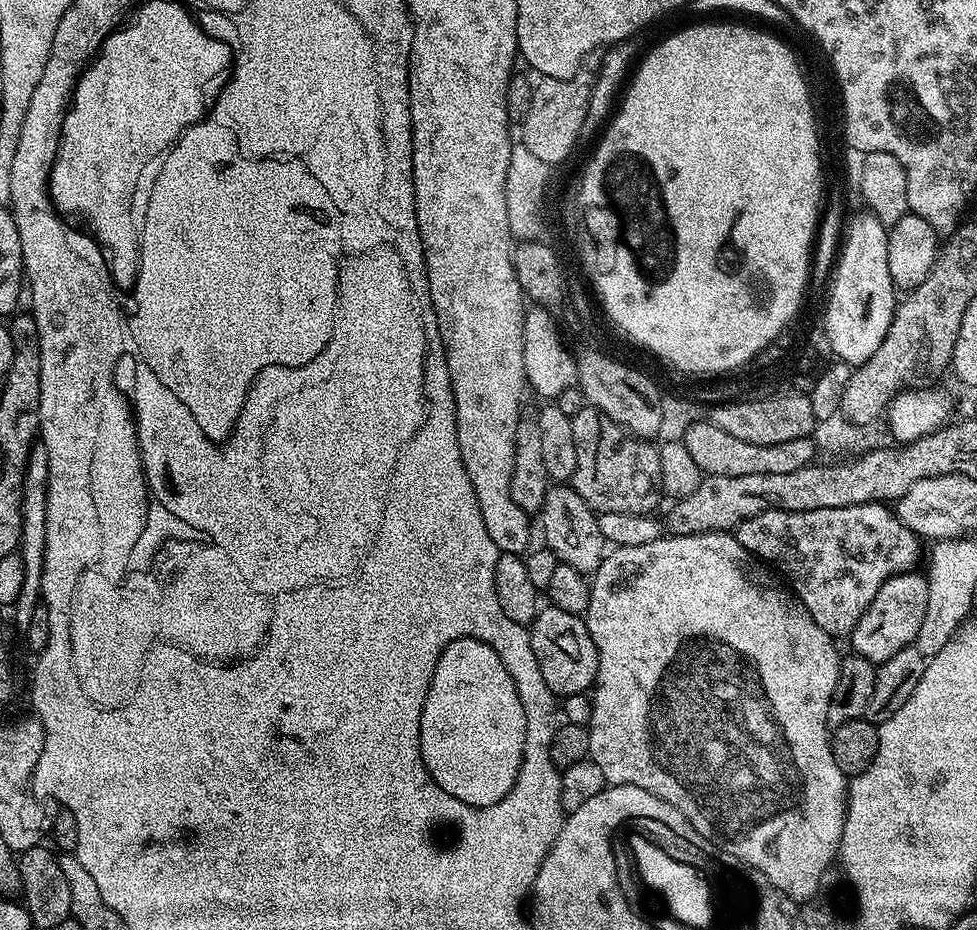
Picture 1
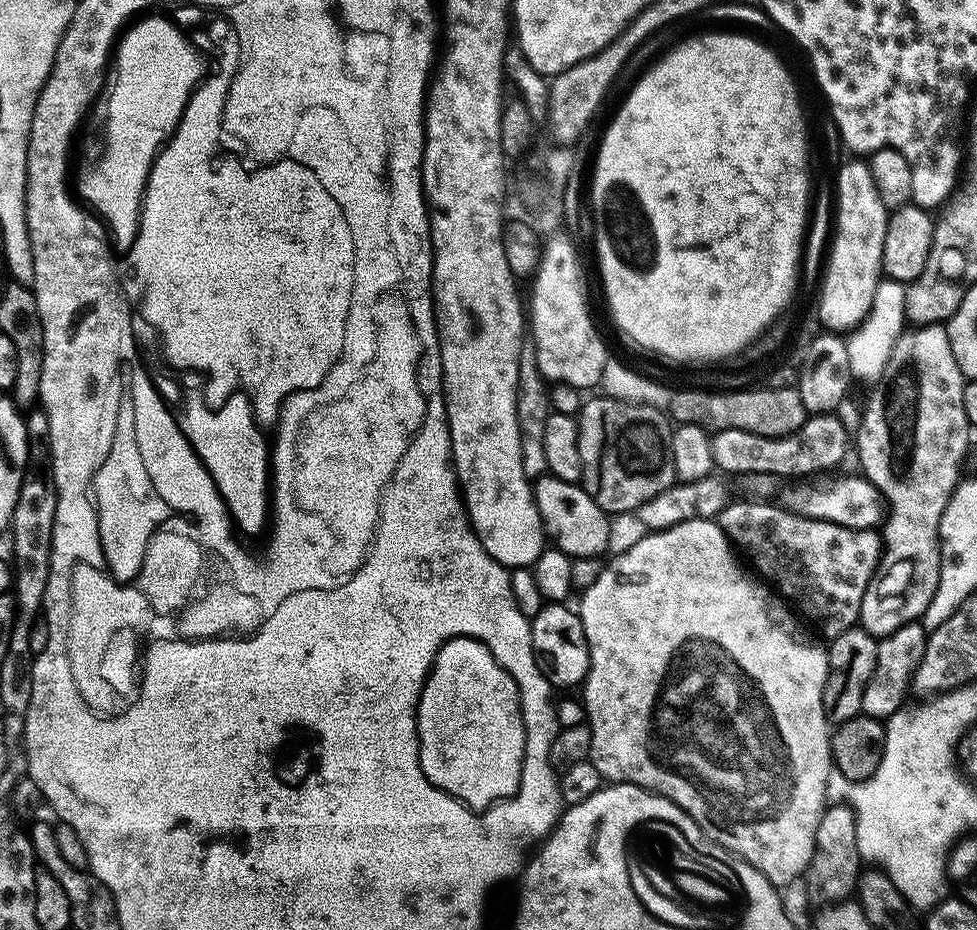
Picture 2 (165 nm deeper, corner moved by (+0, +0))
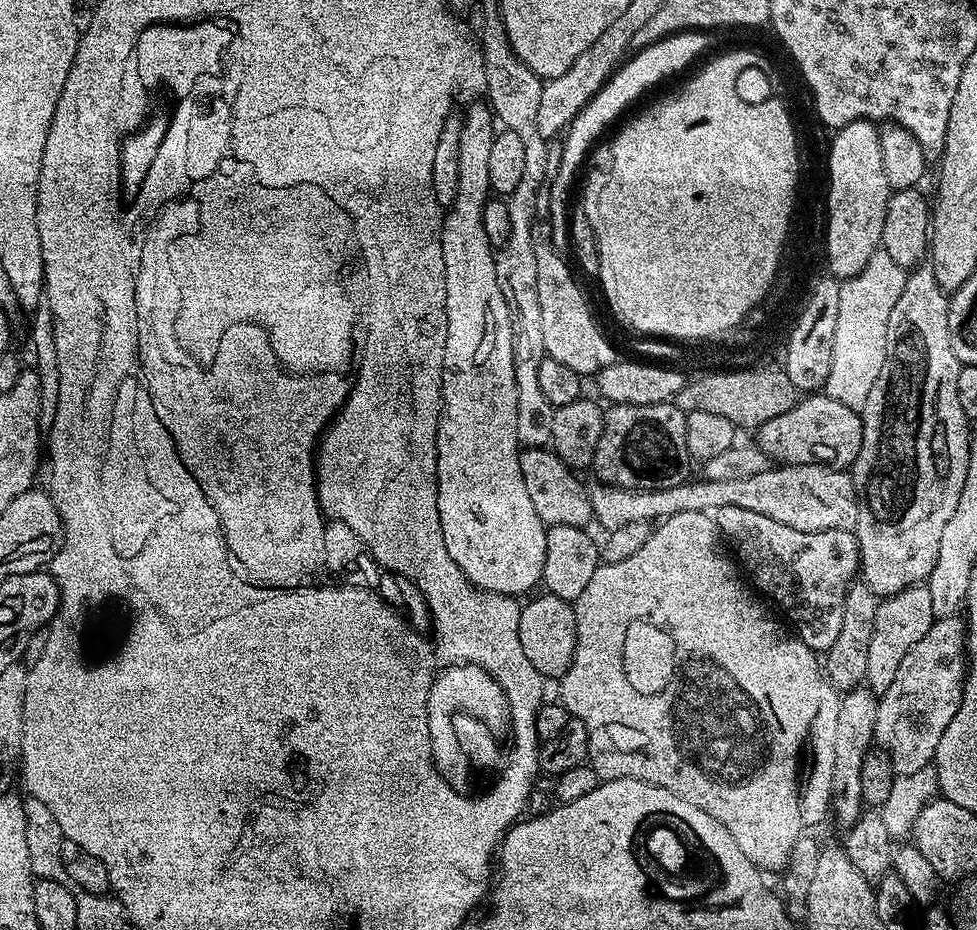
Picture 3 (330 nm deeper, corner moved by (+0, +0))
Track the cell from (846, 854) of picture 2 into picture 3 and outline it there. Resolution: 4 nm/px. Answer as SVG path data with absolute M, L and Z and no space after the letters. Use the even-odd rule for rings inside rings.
M861 686L852 692L845 692L839 697L840 705L836 708L836 717L831 717L834 726L834 750L832 751L832 800L831 811L834 820L844 830L850 829L858 822L866 805L862 798L861 771L862 762L873 747L876 735L874 722L878 718L877 693Z

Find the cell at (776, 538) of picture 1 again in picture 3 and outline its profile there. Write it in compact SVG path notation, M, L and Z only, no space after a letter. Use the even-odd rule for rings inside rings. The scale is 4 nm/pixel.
M725 504L715 509L714 519L721 537L732 543L737 556L735 559L746 576L748 571L747 579L754 585L755 591L765 592L788 615L787 623L807 648L817 654L828 653L842 627L842 602L846 602L848 588L860 572L860 543L856 541L855 531L803 532L794 530L794 526L774 522L774 518L766 518L766 514L758 514L755 510L742 510L742 506Z

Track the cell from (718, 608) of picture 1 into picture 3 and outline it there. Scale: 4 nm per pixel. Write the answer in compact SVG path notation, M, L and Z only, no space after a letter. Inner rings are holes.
M709 513L674 514L669 520L659 521L653 527L652 537L648 539L646 546L642 546L642 550L638 550L638 554L630 554L626 562L601 563L594 570L594 578L590 578L586 590L582 590L582 594L574 601L576 653L568 671L559 677L558 700L571 719L580 720L582 726L586 726L588 760L592 769L600 775L601 781L641 780L670 790L670 794L678 794L678 798L690 802L690 806L698 806L698 810L706 810L710 818L718 818L718 822L722 822L722 826L726 826L726 830L734 834L734 842L738 842L742 854L746 854L746 858L750 858L757 869L769 868L770 871L779 873L786 868L794 844L802 835L801 789L798 787L798 780L796 784L796 759L800 756L800 747L803 744L805 747L809 739L812 725L817 723L819 716L816 715L819 714L820 703L824 700L826 677L817 653L807 648L799 636L789 631L783 623L780 625L755 600L757 597L753 589L742 579L737 565L720 553L720 544L722 545L722 537L715 519Z

